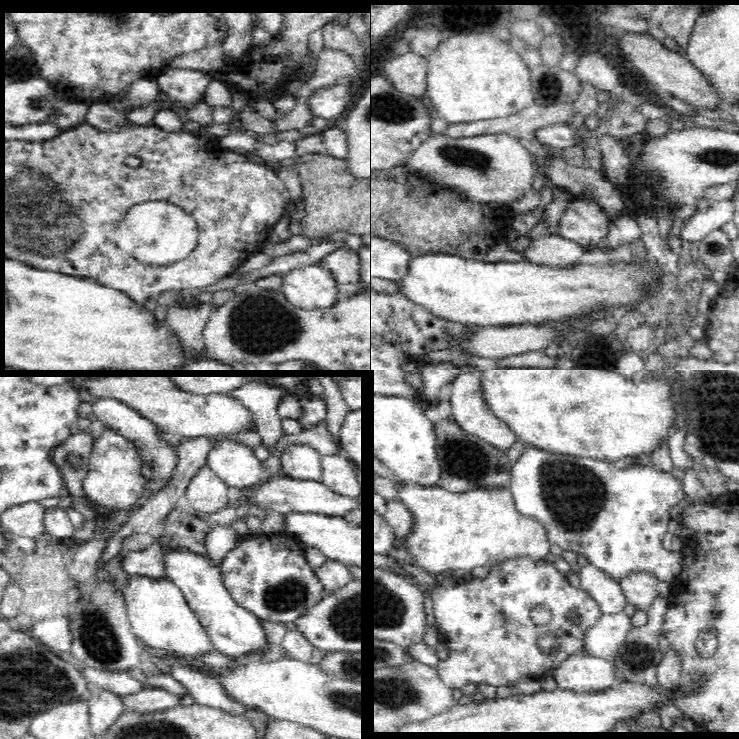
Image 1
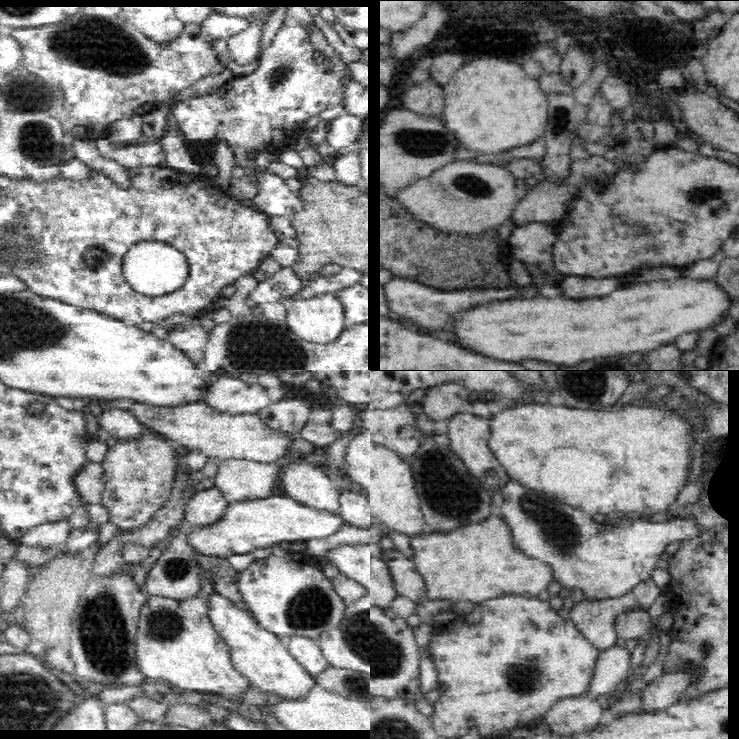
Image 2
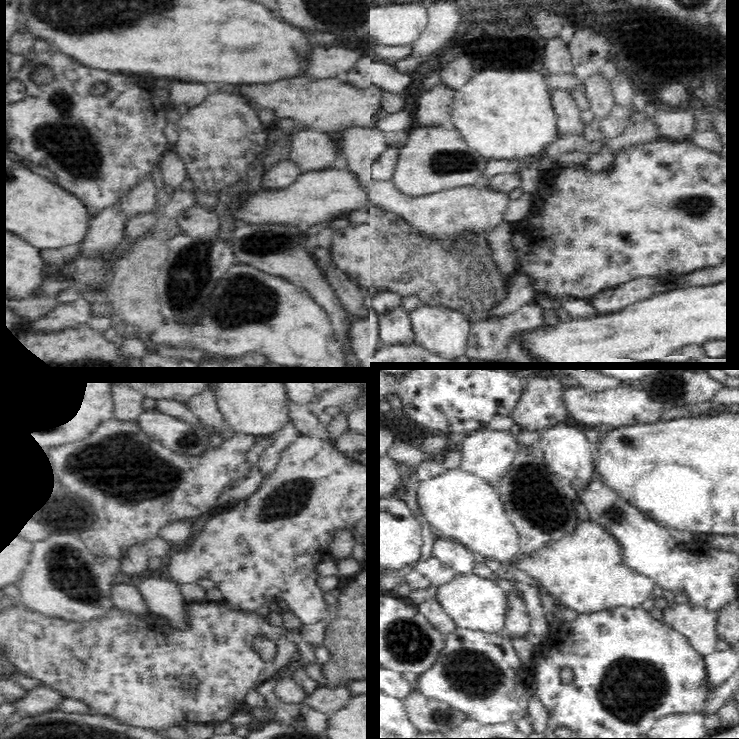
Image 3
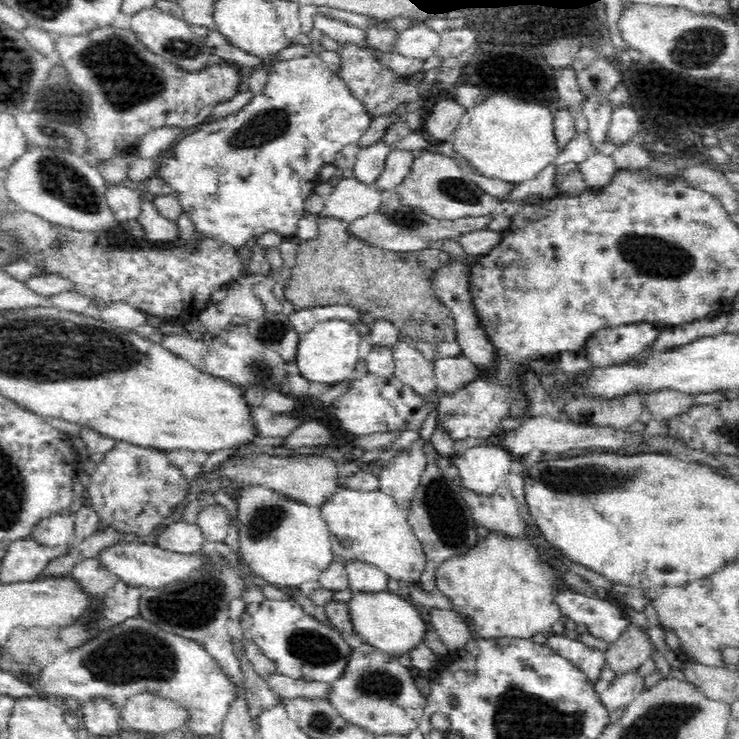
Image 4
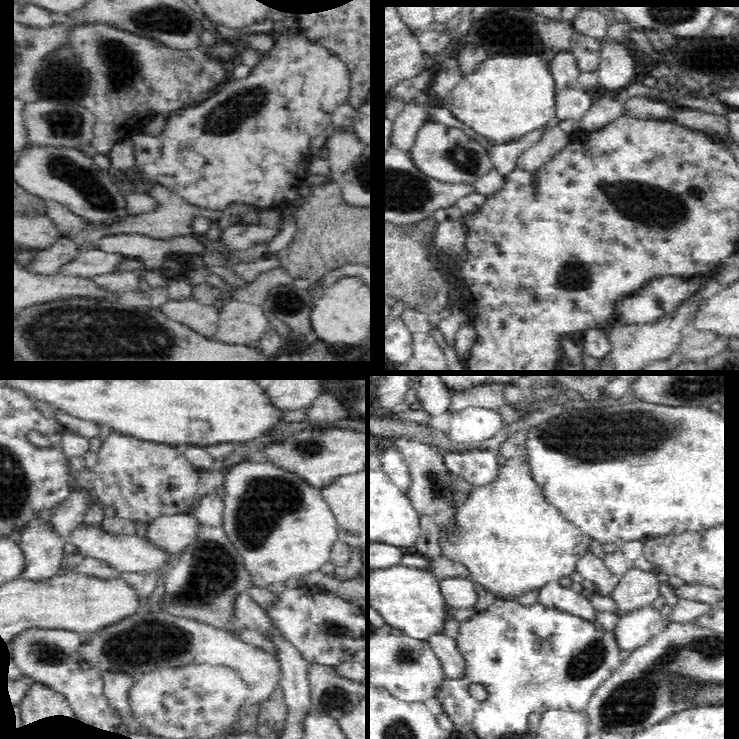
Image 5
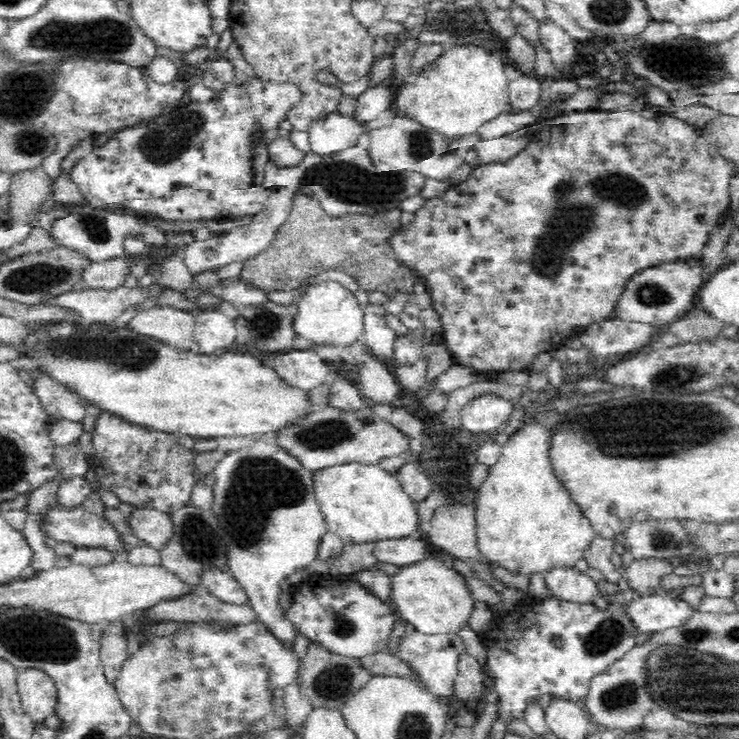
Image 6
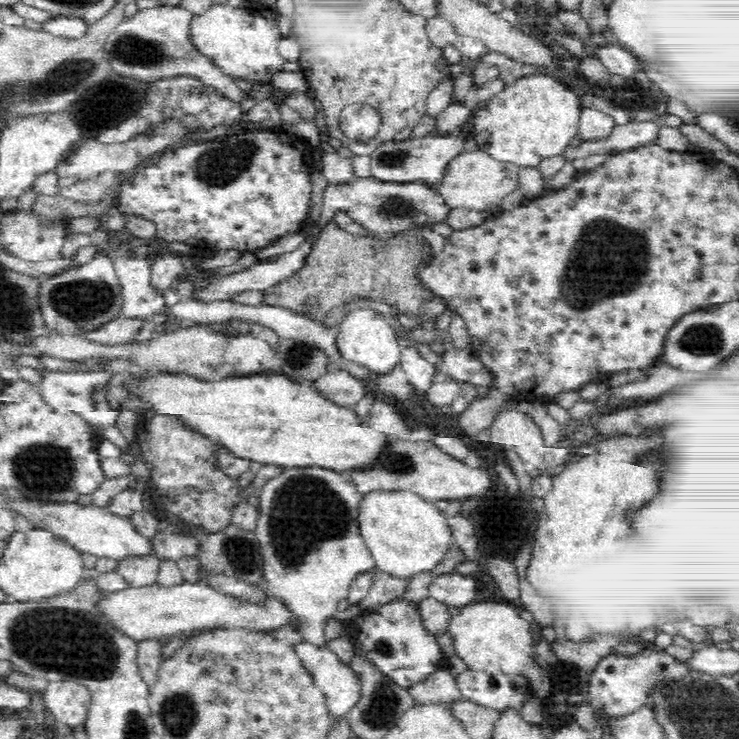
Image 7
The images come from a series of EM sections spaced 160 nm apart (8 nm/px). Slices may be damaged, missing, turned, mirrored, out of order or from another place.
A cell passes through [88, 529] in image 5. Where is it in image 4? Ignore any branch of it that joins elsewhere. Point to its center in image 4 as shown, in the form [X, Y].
[146, 565]

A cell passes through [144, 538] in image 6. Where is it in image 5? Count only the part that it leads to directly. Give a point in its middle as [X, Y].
[172, 535]

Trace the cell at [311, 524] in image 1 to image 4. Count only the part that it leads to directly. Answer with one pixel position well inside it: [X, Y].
[391, 624]

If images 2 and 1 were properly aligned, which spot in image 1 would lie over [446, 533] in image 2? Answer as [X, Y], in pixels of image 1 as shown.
[456, 489]

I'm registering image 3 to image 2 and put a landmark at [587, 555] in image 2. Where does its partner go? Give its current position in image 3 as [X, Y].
[684, 568]

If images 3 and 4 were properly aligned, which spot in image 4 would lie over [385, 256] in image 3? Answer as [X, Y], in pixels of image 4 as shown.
[370, 272]

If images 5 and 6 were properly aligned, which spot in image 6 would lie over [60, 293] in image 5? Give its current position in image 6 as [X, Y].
[37, 301]

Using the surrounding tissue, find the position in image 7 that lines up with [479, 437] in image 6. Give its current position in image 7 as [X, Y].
[531, 475]

